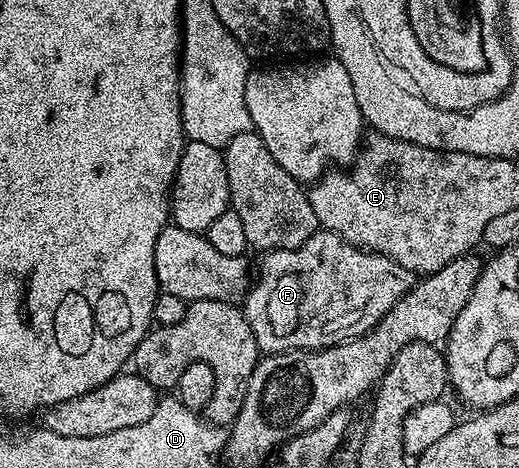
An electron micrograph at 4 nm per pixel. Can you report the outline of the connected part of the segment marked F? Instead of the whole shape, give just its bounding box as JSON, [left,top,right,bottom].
[241,228,417,354]

